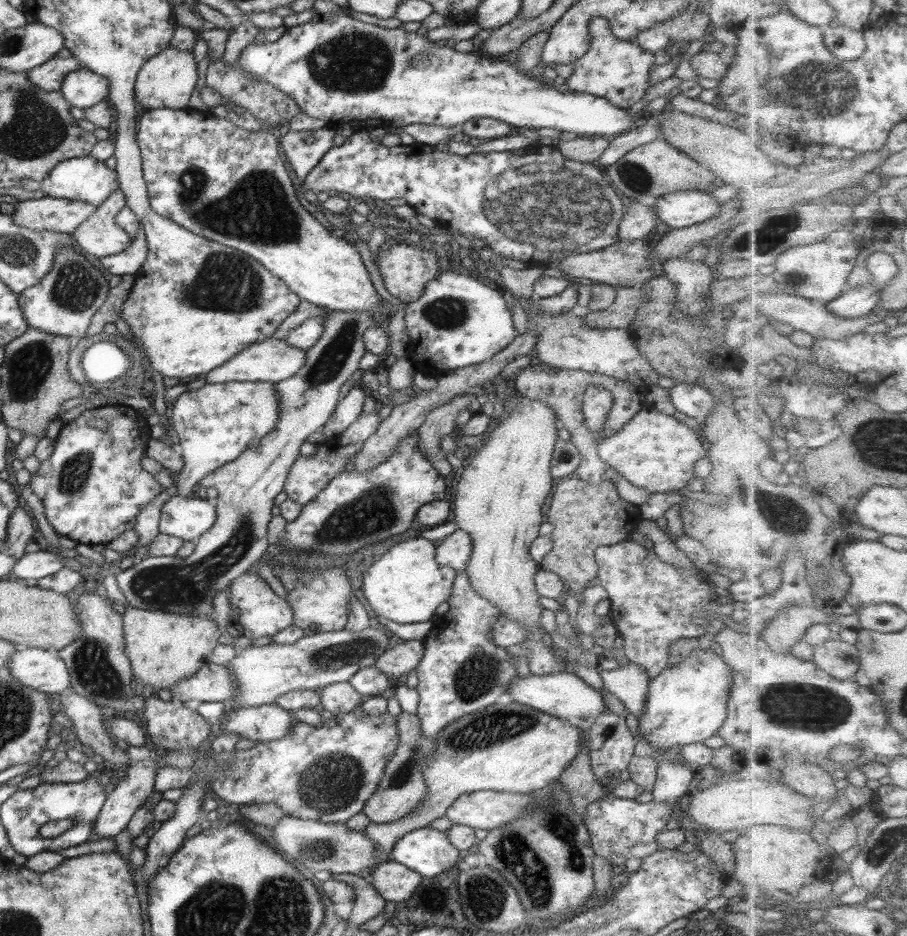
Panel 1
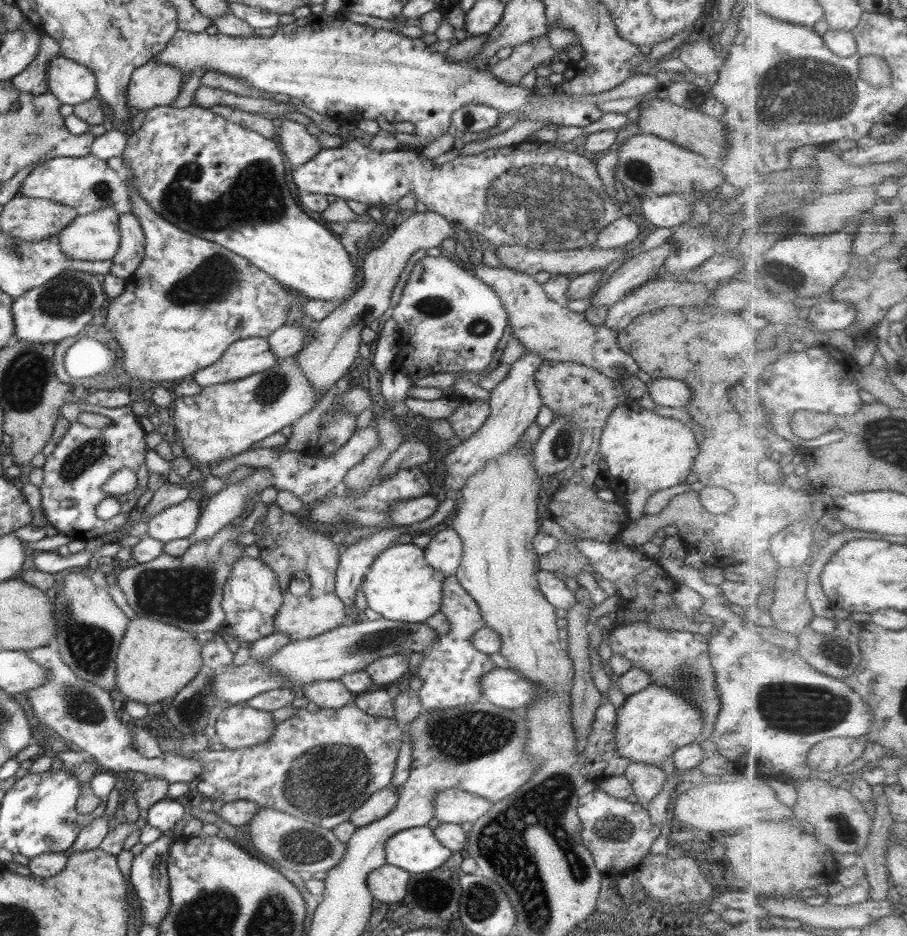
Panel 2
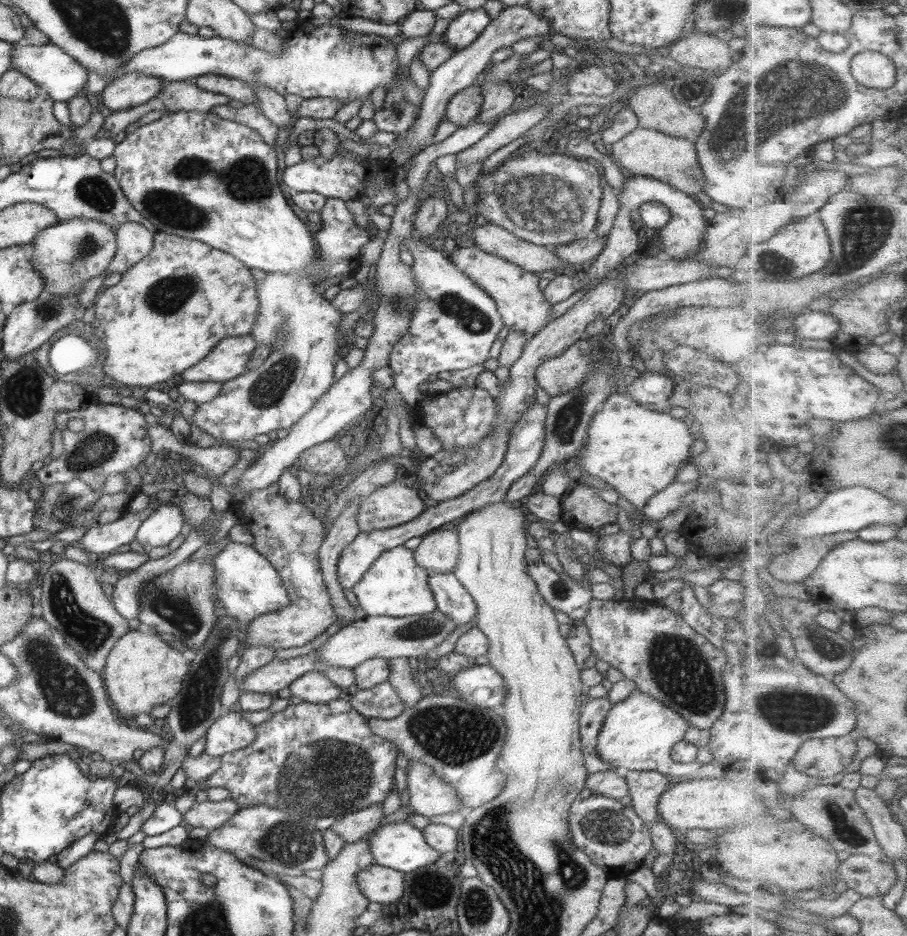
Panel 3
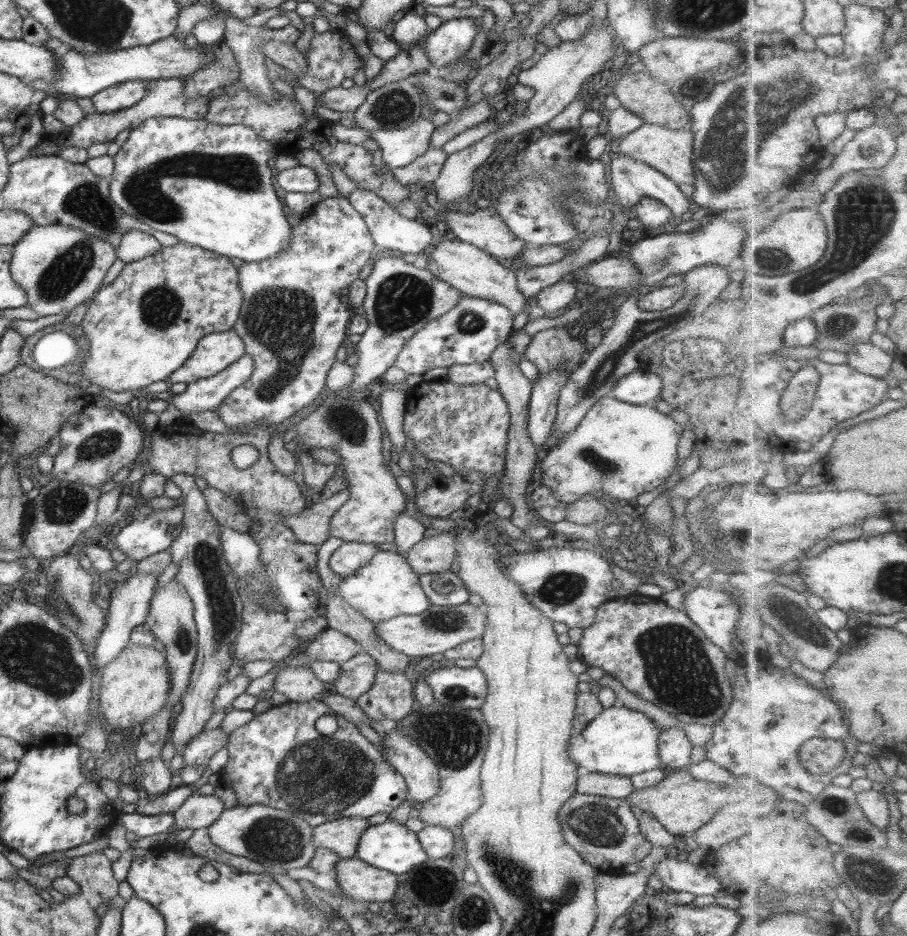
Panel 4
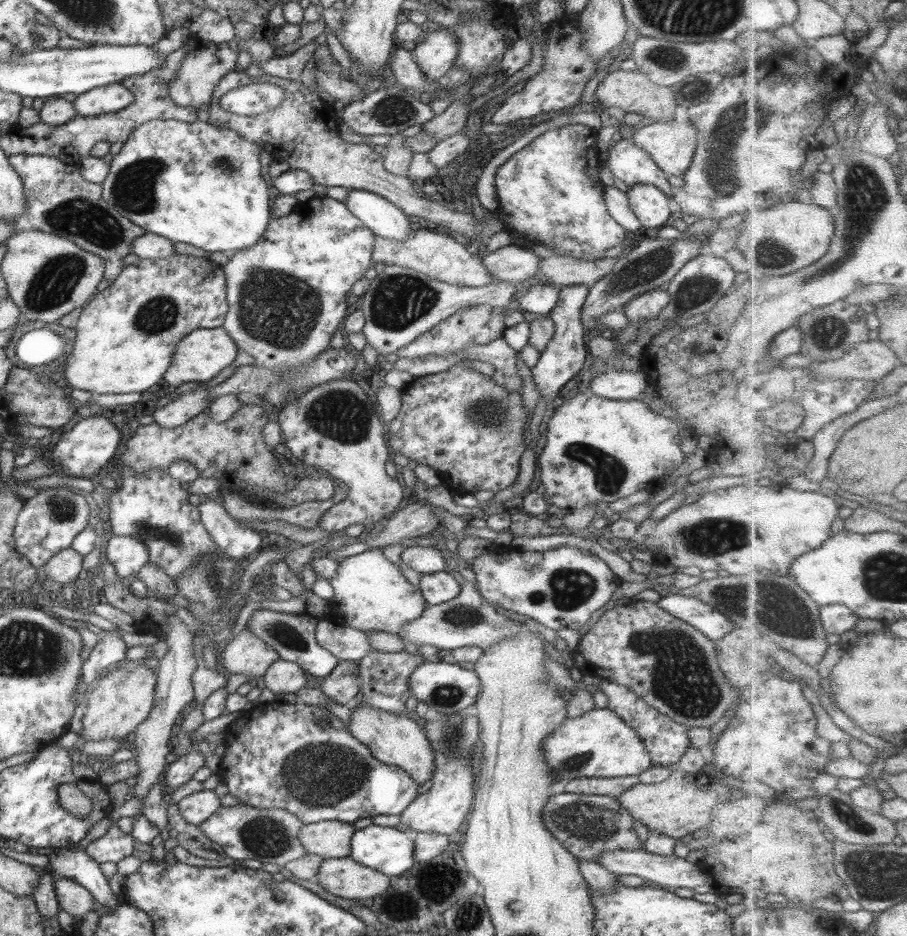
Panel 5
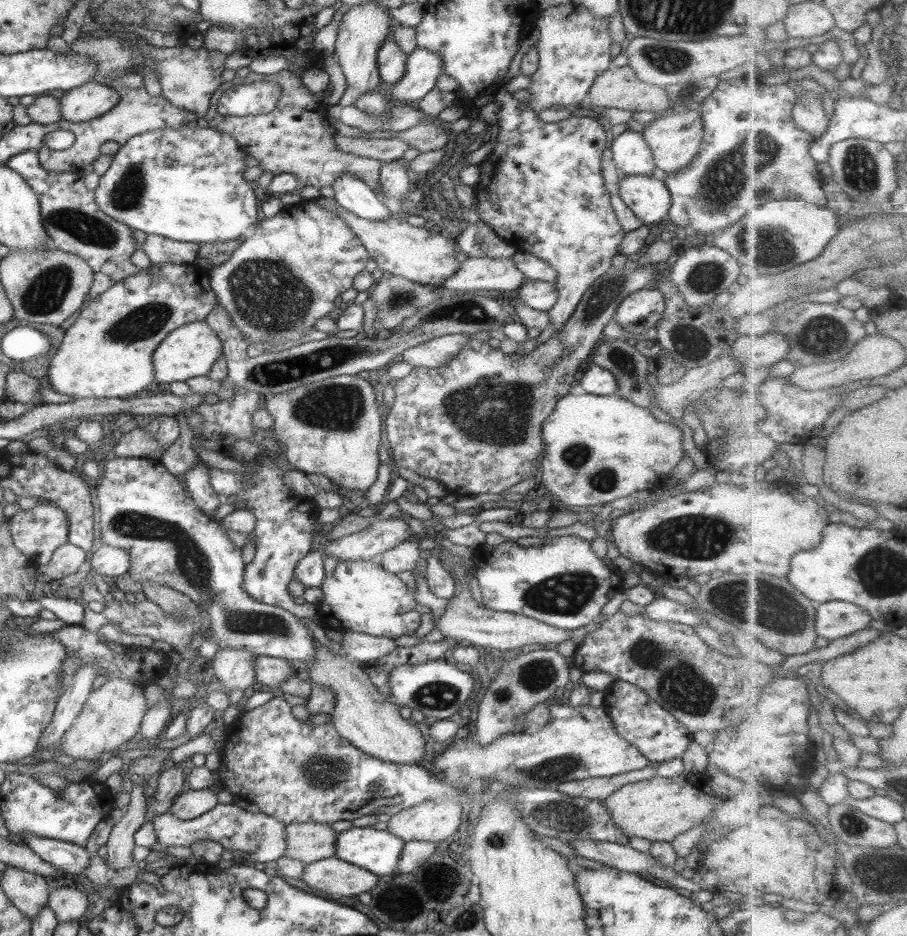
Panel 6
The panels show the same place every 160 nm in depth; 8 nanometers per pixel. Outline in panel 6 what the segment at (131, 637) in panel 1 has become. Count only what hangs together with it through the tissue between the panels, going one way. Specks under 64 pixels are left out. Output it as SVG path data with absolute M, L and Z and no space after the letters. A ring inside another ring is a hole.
M113 678L90 693L70 730L61 738L61 749L76 760L95 760L104 752L114 752L141 730L141 722L148 710L144 687L130 680Z

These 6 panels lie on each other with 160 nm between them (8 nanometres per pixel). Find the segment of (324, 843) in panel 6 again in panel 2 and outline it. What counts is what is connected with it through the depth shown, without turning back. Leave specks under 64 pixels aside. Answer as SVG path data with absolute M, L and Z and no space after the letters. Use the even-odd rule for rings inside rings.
M389 785L386 789L371 794L370 799L357 808L350 816L349 821L360 828L372 821L385 817L400 800L399 789Z

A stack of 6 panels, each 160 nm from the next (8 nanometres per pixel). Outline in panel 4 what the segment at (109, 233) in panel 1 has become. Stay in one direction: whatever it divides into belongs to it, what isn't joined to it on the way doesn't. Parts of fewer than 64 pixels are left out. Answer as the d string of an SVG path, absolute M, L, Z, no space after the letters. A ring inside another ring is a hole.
M60 224L34 225L12 247L12 280L24 289L28 306L39 317L56 316L87 303L104 285L104 277L117 259L115 248L107 240Z

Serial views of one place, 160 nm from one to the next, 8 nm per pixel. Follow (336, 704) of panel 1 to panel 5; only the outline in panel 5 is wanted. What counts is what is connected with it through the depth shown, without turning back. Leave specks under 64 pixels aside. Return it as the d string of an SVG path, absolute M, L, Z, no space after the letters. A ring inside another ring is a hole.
M276 660L264 674L264 686L276 696L296 694L306 686L306 671L298 664Z

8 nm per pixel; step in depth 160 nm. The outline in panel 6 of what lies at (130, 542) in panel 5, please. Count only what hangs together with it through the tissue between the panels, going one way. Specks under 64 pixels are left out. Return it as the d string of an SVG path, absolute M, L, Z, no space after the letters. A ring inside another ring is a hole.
M103 546L90 556L91 573L96 573L102 577L122 578L122 574L130 569L130 553L124 549Z

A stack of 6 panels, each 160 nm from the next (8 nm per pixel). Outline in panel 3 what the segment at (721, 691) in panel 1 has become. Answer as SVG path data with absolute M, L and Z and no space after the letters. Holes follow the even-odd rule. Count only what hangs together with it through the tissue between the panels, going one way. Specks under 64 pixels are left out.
M635 691L628 698L613 704L598 733L596 752L611 768L654 771L681 779L694 779L692 772L682 772L684 764L671 757L672 747L684 738L689 722L659 700Z

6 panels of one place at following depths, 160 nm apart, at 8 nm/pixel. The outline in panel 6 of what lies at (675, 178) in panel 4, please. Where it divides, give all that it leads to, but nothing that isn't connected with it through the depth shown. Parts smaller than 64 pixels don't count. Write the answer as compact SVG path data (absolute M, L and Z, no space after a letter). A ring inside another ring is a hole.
M695 107L690 108L688 112L680 112L674 116L661 116L644 127L641 132L651 148L655 166L661 168L666 173L682 170L698 154L699 146L703 141L704 122L700 118L700 112Z

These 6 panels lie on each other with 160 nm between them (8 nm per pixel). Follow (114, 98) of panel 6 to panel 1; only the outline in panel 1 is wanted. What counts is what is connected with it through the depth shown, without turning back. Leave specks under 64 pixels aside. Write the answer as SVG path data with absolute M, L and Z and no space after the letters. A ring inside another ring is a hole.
M170 46L154 56L142 66L138 72L134 88L136 103L150 109L172 108L176 110L187 109L192 91L197 86L198 64L193 51L174 49Z

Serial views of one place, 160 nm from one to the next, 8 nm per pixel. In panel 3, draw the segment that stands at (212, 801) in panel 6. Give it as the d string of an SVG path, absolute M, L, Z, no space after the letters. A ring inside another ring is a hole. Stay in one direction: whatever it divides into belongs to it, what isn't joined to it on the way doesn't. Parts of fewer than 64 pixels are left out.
M206 800L206 802L200 802L196 808L189 809L183 815L183 819L193 828L200 826L200 828L206 828L211 832L226 824L238 812L239 808L238 804L232 800L222 800L222 802Z

